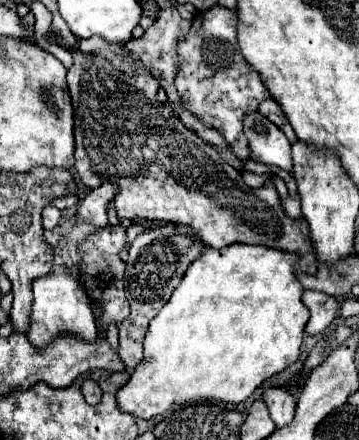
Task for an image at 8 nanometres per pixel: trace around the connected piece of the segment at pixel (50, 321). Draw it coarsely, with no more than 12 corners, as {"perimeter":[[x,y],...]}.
{"perimeter":[[64,264],[34,280],[26,336],[94,340],[90,300]]}

